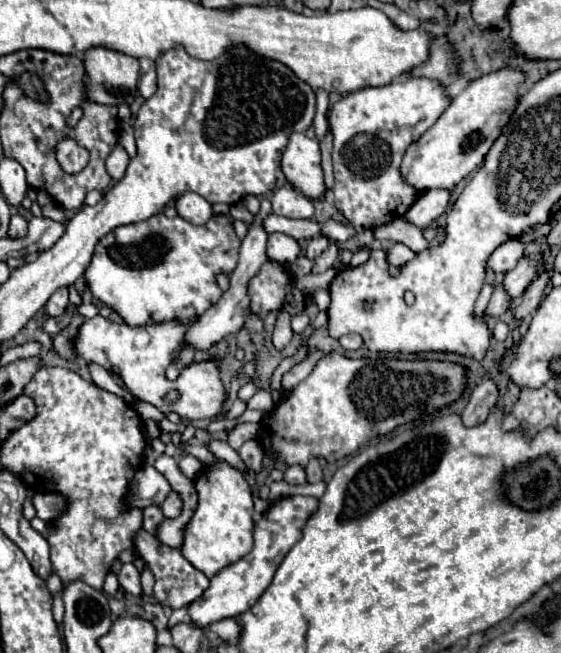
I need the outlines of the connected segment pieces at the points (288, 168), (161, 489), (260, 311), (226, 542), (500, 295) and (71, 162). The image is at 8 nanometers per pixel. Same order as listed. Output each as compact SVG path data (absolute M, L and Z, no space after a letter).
M299 132L291 134L281 168L285 178L311 200L319 200L325 196L327 188L321 168L321 152L315 140Z
M141 466L129 484L125 504L129 508L145 508L151 504L159 506L169 492L171 484L163 474L159 474L153 466Z
M267 260L259 274L251 278L247 284L249 298L251 298L251 314L257 314L259 318L265 318L269 312L277 312L283 308L285 300L285 286L289 282L291 274L285 272L285 268L273 260Z
M217 458L211 466L203 468L195 478L199 496L197 510L185 528L185 542L181 554L205 576L213 576L225 566L243 558L253 546L253 496L241 470Z
M497 282L493 286L493 294L491 294L491 300L489 300L489 306L487 306L485 314L487 316L501 316L501 314L505 314L509 310L511 302L513 302L513 298L503 290L503 284Z
M63 140L57 144L57 160L65 172L77 174L89 162L89 152L81 148L75 140Z

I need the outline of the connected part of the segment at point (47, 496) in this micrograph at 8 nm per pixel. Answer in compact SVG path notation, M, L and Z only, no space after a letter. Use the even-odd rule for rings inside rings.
M45 492L45 494L35 494L33 498L33 506L37 510L37 516L45 522L53 522L57 520L65 508L67 508L67 502L61 494L57 492Z

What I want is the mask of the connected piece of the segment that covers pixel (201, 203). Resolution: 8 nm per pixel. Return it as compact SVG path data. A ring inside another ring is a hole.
M183 192L181 196L177 196L175 210L181 218L185 218L191 224L205 224L213 216L211 204L195 192Z

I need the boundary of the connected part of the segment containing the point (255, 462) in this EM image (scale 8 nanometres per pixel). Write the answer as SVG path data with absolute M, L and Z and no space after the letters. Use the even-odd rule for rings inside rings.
M247 440L239 452L241 460L245 462L245 466L253 472L259 472L261 470L261 460L263 460L263 446L257 442L257 440Z

